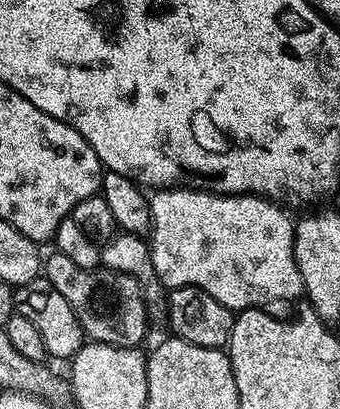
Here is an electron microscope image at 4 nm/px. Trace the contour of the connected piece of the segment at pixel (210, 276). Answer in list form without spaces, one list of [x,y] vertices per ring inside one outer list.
[[[159,188],[150,195],[149,205],[151,263],[164,288],[196,286],[233,312],[304,297],[293,252],[295,222],[280,203],[257,194]]]

